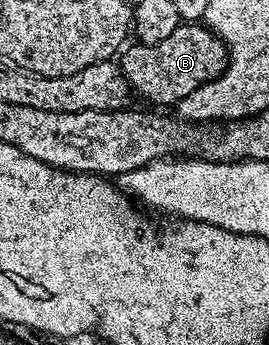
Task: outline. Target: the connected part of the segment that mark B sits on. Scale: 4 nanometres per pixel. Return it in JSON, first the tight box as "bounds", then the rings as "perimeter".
{"bounds":[118,22,228,106],"perimeter":[[[182,22],[174,34],[169,34],[162,38],[162,42],[157,44],[133,43],[134,46],[125,47],[118,63],[120,69],[124,71],[124,76],[128,80],[128,87],[133,93],[136,92],[144,100],[149,100],[149,105],[160,106],[156,104],[179,105],[181,100],[186,99],[198,86],[218,78],[228,69],[228,46],[225,41],[221,40],[211,28],[200,22]]]}

